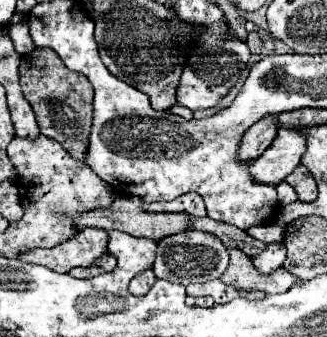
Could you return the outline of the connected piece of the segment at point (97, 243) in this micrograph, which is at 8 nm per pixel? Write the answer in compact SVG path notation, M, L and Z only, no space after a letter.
M89 227L51 249L31 249L21 253L19 259L67 273L73 267L91 267L99 257L103 257L103 253L107 253L107 233L103 229Z

